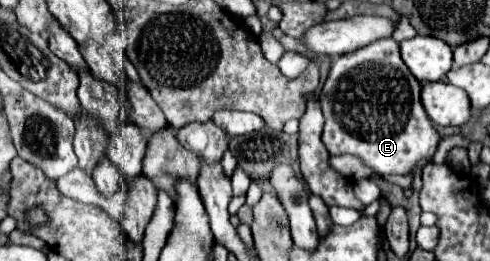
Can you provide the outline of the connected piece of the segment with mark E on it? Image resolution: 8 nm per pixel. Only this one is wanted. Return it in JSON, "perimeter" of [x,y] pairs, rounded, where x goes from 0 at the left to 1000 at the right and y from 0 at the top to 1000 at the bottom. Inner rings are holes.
{"perimeter":[[[773,149],[749,180],[680,226],[651,395],[663,448],[659,517],[676,594],[724,594],[761,663],[835,670],[843,663],[843,732],[855,739],[855,617],[876,625],[892,579],[900,517],[871,448],[859,379],[859,318],[839,287],[814,211],[802,149]]]}

